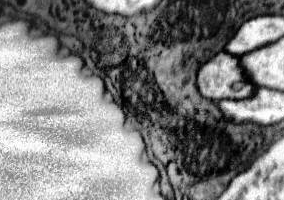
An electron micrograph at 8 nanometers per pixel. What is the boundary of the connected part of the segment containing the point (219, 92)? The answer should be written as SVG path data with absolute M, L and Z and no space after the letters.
M218 53L198 71L198 89L204 97L222 99L248 99L254 95L254 83L248 79L240 65L240 57Z

